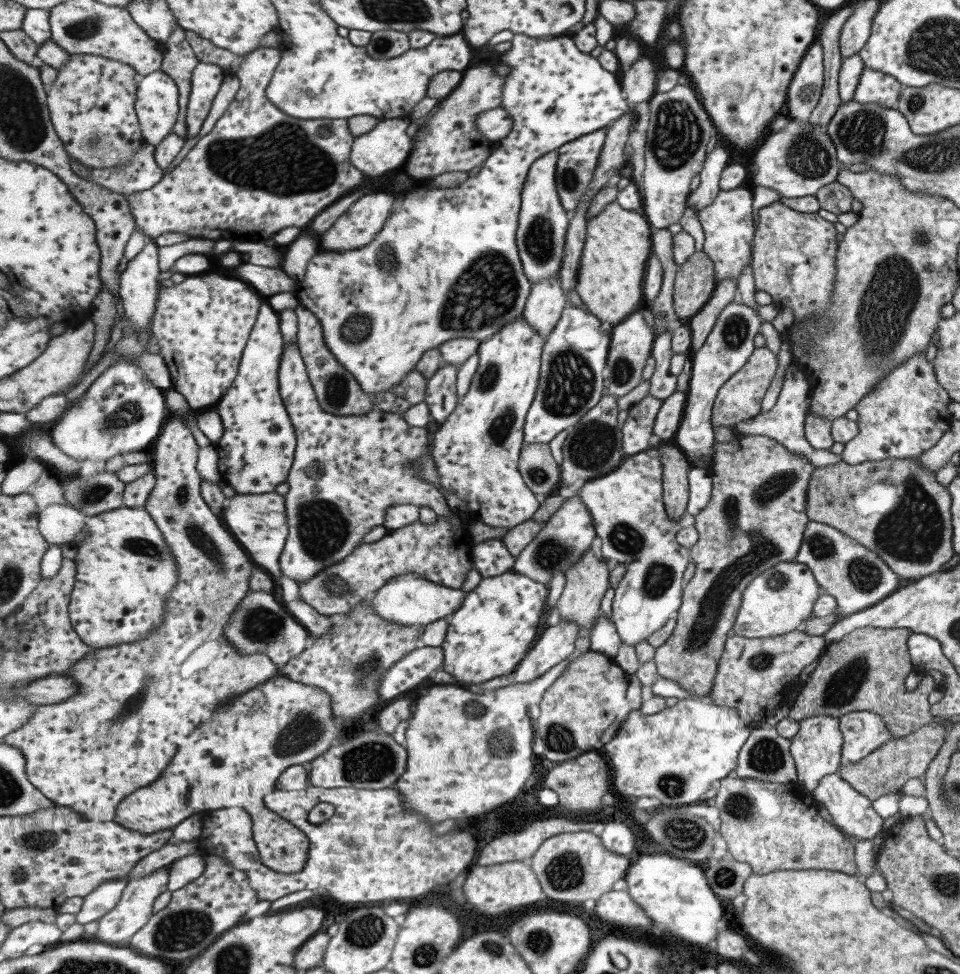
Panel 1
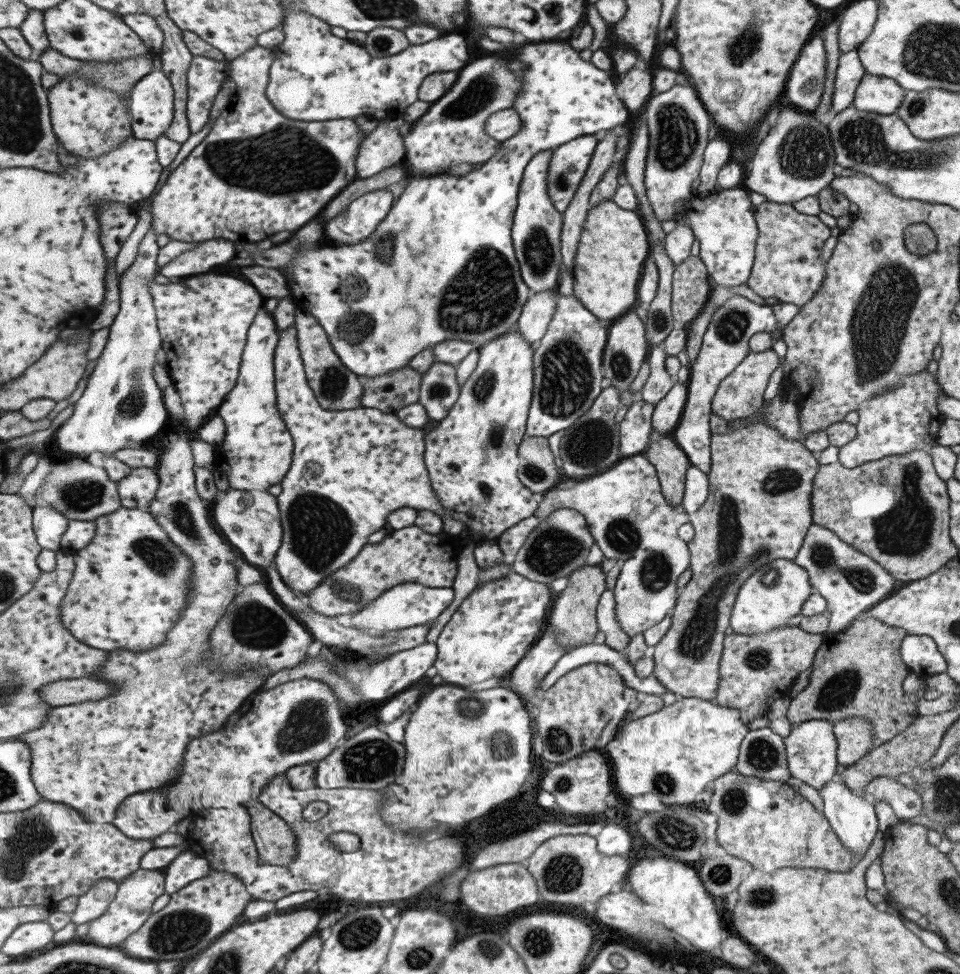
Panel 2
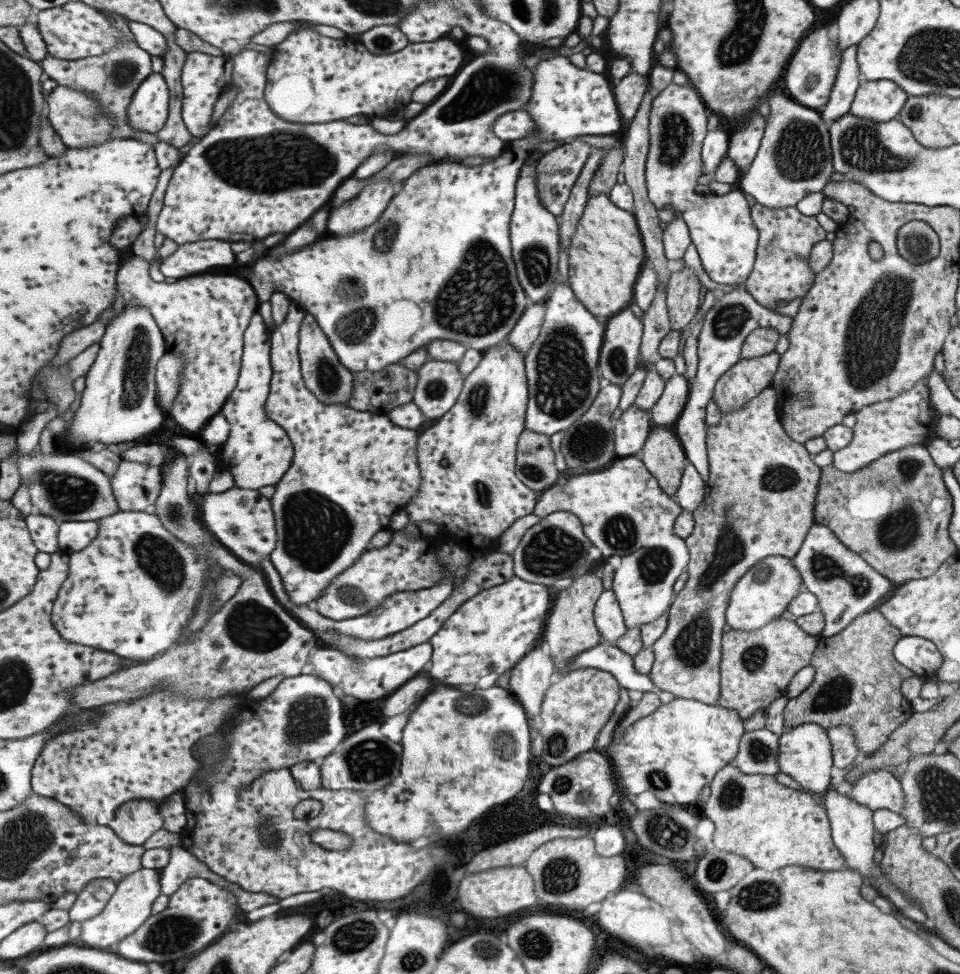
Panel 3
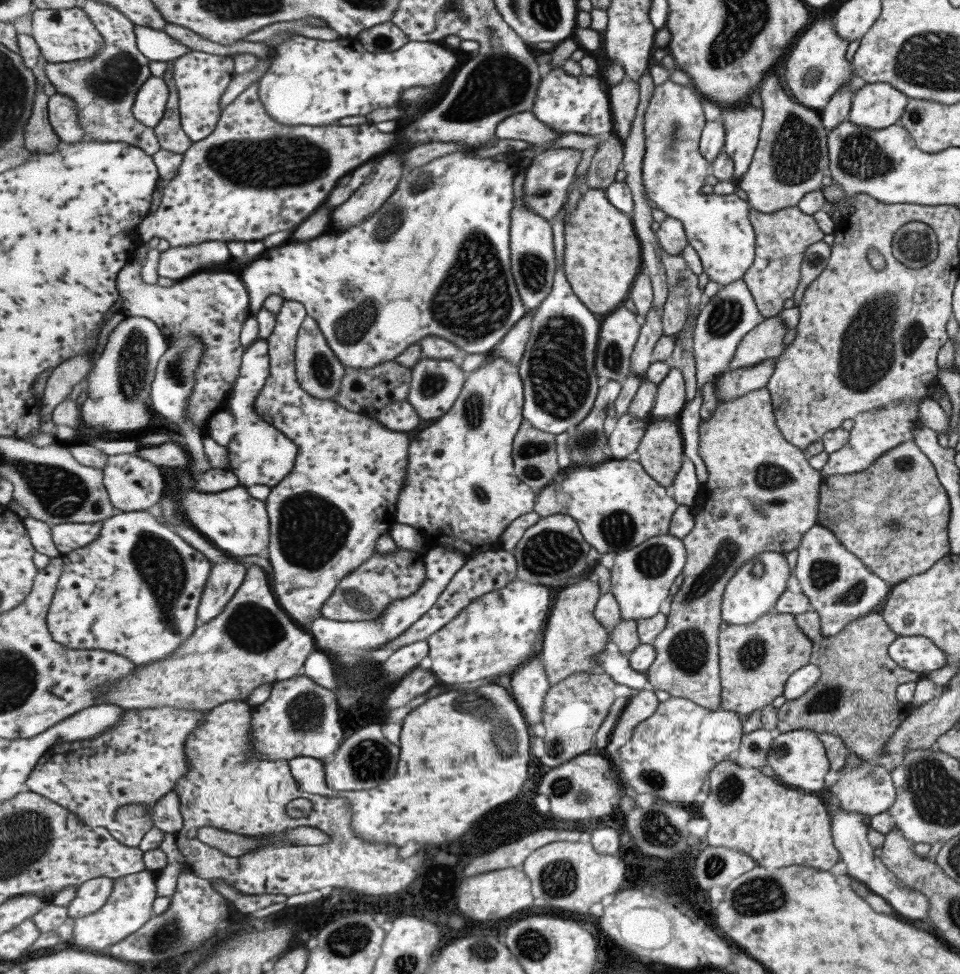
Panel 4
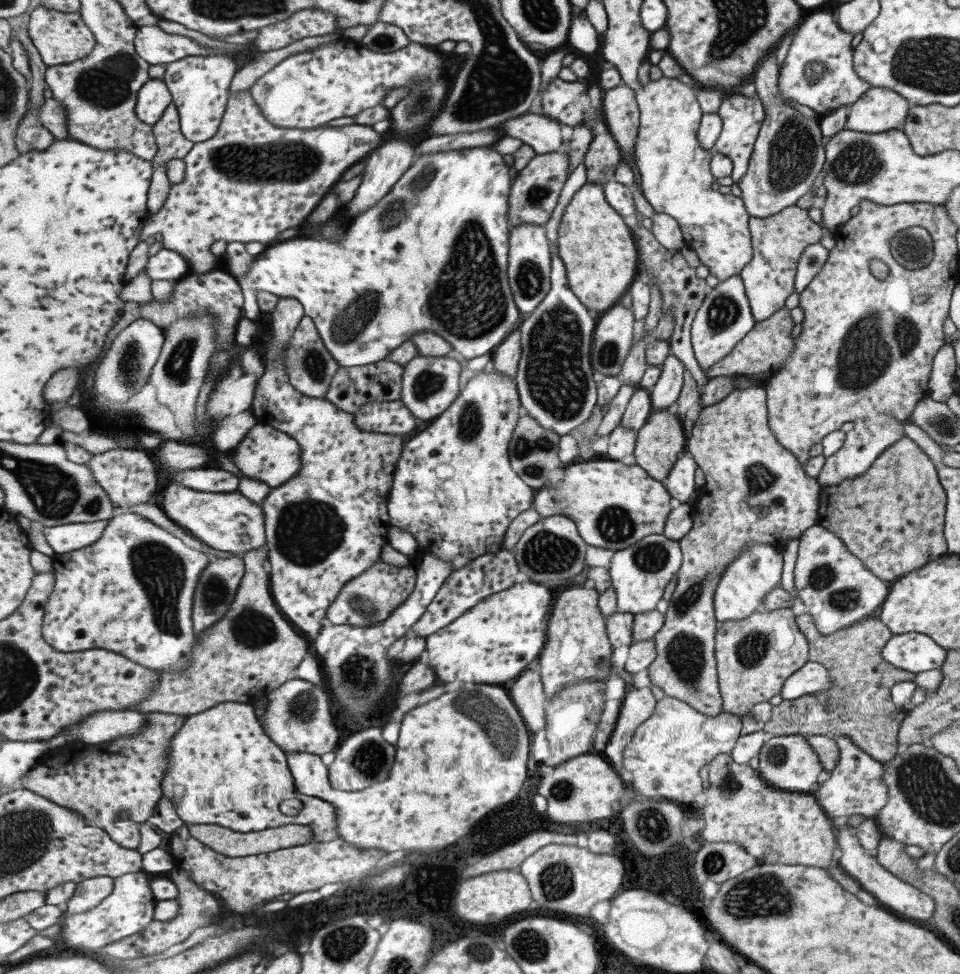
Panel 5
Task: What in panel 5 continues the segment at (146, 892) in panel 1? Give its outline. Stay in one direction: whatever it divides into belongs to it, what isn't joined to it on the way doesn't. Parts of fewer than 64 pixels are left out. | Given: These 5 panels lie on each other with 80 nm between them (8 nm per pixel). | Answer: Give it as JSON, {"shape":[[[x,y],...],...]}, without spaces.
{"shape":[[[144,870],[116,878],[113,892],[100,906],[75,915],[65,912],[58,941],[67,942],[67,946],[71,946],[71,948],[99,950],[99,948],[105,948],[107,944],[123,940],[137,933],[143,933],[155,917],[157,901],[151,886],[152,879],[151,874]]]}

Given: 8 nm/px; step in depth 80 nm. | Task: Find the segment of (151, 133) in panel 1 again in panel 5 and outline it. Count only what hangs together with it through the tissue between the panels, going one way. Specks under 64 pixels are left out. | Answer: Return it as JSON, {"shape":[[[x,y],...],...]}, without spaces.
{"shape":[[[150,79],[138,94],[136,113],[151,126],[156,125],[172,102],[172,92],[162,79]]]}

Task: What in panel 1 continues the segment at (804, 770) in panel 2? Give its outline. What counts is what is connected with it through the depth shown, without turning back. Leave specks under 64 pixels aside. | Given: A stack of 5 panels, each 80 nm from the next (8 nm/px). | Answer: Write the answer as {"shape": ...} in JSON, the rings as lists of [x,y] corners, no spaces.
{"shape":[[[817,715],[799,721],[799,730],[790,741],[790,755],[796,768],[796,781],[810,793],[821,777],[838,772],[842,736],[837,717]]]}

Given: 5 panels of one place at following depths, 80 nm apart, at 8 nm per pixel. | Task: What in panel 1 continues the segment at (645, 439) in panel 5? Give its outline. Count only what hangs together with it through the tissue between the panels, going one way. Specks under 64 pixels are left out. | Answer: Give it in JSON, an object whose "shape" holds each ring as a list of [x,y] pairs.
{"shape":[[[666,442],[666,444],[659,446],[658,455],[664,466],[664,502],[672,520],[678,520],[687,513],[689,464],[687,464],[685,456],[677,448],[673,448],[673,442]]]}

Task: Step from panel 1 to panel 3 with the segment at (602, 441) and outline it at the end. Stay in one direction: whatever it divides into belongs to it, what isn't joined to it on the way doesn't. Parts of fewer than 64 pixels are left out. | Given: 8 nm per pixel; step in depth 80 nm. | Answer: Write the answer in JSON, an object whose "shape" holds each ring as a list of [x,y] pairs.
{"shape":[[[610,383],[600,390],[592,408],[580,418],[580,421],[568,428],[562,440],[561,453],[569,472],[585,474],[586,472],[601,471],[611,466],[619,457],[615,452],[615,434],[613,429],[613,412],[620,408],[623,387]]]}

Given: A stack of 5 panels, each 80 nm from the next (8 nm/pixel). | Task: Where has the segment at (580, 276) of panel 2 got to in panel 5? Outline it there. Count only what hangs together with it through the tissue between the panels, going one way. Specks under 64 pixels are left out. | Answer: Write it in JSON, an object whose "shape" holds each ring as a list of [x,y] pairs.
{"shape":[[[587,182],[566,207],[558,229],[560,255],[568,269],[570,285],[596,315],[619,303],[637,274],[640,252],[635,246],[635,235],[623,217],[609,204],[603,185]]]}

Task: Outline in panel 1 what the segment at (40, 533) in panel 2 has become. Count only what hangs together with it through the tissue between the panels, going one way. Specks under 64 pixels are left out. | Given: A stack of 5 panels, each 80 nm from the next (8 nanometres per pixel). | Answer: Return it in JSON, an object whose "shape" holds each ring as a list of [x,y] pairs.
{"shape":[[[51,504],[40,512],[40,531],[50,545],[71,543],[86,528],[88,517],[75,506]]]}

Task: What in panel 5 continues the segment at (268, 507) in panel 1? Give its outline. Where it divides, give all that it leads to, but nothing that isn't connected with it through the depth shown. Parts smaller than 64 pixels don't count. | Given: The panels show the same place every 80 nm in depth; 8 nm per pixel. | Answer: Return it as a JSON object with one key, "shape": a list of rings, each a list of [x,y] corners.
{"shape":[[[171,481],[156,500],[167,517],[208,546],[233,555],[243,555],[267,545],[266,516],[262,505],[236,493],[200,492]]]}

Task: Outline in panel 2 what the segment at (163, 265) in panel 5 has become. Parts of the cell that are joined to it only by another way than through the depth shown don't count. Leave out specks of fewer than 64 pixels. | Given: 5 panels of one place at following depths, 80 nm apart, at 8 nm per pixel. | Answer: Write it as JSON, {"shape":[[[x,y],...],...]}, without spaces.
{"shape":[[[227,239],[203,241],[197,247],[181,253],[160,269],[165,277],[180,279],[208,273],[213,266],[227,265],[238,254],[236,243]]]}

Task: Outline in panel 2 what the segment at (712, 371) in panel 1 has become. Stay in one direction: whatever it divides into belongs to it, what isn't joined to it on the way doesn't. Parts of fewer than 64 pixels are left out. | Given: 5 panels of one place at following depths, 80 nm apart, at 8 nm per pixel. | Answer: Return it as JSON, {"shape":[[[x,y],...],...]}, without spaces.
{"shape":[[[737,295],[730,297],[714,310],[711,315],[710,323],[705,329],[702,336],[699,352],[695,357],[694,364],[689,368],[688,380],[686,382],[686,401],[680,416],[678,424],[674,427],[671,433],[672,438],[677,440],[677,443],[684,450],[684,454],[688,456],[689,462],[705,474],[711,469],[711,433],[709,430],[709,414],[710,404],[713,395],[715,394],[718,384],[727,376],[733,369],[747,356],[749,337],[752,334],[763,331],[774,331],[776,328],[775,317],[769,305],[759,305],[749,301],[747,298]]]}

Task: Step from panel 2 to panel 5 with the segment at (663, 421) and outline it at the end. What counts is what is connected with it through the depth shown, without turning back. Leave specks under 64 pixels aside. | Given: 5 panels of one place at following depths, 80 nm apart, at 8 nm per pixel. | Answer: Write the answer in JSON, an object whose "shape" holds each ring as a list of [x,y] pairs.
{"shape":[[[671,354],[661,368],[660,381],[652,390],[654,411],[673,409],[682,387],[684,366],[679,359]]]}

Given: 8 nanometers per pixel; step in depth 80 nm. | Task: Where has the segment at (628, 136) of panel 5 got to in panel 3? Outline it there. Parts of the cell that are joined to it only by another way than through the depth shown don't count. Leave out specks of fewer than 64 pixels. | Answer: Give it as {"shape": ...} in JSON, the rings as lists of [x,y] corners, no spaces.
{"shape":[[[631,72],[628,76],[615,83],[617,104],[620,106],[625,124],[631,121],[639,112],[640,106],[647,93],[650,84],[649,76]]]}

